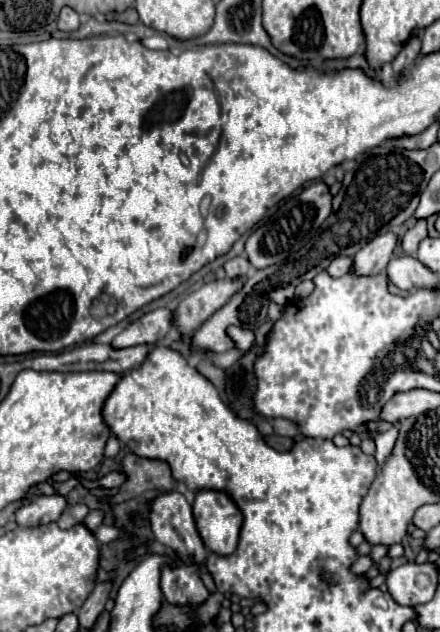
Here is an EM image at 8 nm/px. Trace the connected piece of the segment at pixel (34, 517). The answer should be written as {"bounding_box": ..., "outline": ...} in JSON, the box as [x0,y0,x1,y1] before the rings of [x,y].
{"bounding_box":[16,495,66,527],"outline":[[[42,495],[16,511],[16,523],[24,527],[38,527],[40,523],[52,523],[58,521],[64,507],[66,507],[64,497]]]}

